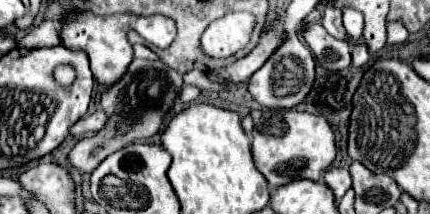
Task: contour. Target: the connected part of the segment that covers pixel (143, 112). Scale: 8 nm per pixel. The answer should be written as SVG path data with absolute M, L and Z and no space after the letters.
M134 58L128 72L124 74L122 82L114 84L110 90L102 92L100 106L110 116L104 130L98 134L80 140L74 150L70 152L70 162L80 168L82 172L92 172L108 154L124 148L126 144L138 140L138 138L150 138L158 132L162 116L170 110L170 104L176 100L178 90L184 86L180 72L174 68L168 68L162 60L150 62Z

